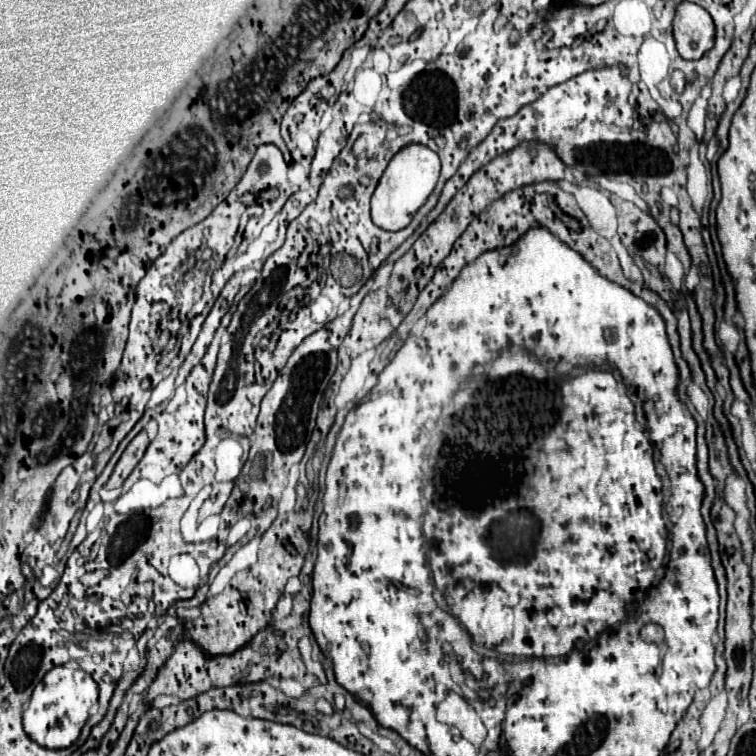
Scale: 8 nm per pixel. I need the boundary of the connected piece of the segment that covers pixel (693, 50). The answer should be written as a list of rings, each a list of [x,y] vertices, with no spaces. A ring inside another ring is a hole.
[[[687,1],[677,7],[673,33],[677,51],[683,59],[703,57],[703,53],[707,53],[715,41],[715,25],[711,15],[703,7]]]

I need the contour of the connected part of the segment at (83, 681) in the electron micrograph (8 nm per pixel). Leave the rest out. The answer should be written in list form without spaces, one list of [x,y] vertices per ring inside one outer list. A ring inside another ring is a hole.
[[[63,665],[53,667],[35,687],[29,707],[23,713],[23,725],[27,735],[47,749],[69,747],[71,743],[77,741],[89,717],[87,711],[97,703],[97,697],[99,697],[99,687],[89,673],[85,673],[83,669],[69,669]]]

